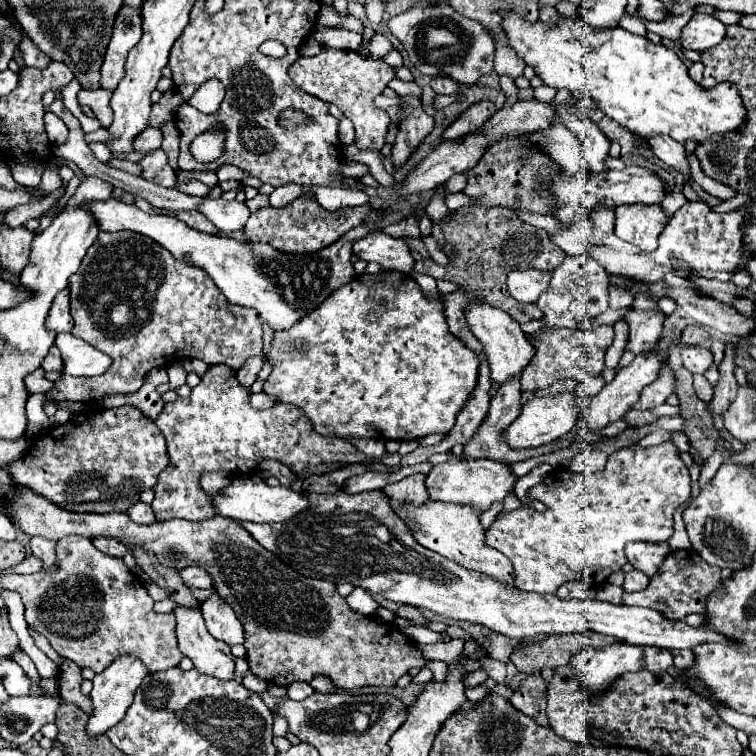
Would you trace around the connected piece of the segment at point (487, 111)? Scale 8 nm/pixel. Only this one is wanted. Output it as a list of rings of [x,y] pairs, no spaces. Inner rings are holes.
[[[482,101],[482,103],[476,103],[472,105],[466,113],[460,115],[460,119],[456,119],[446,131],[444,131],[444,139],[462,139],[464,135],[476,131],[478,127],[482,127],[492,115],[496,113],[496,107],[494,103],[490,101]]]

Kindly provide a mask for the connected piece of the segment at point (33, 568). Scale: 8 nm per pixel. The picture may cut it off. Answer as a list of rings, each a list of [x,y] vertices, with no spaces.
[[[31,555],[26,557],[22,563],[11,567],[10,569],[4,570],[2,573],[4,574],[32,574],[42,570],[42,562],[36,558],[35,556]]]

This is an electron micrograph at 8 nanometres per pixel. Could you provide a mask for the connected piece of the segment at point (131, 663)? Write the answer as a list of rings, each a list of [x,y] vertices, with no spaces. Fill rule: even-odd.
[[[124,655],[124,657],[118,657],[116,661],[112,661],[112,665],[106,671],[98,673],[92,679],[94,689],[92,689],[90,697],[94,701],[94,713],[88,719],[88,735],[102,735],[102,733],[106,733],[110,727],[114,727],[126,715],[126,709],[132,705],[132,697],[134,697],[136,687],[142,683],[142,679],[148,673],[150,673],[148,667],[138,657]]]

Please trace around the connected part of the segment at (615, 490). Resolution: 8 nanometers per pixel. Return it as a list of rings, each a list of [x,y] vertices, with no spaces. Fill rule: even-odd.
[[[666,441],[654,447],[624,447],[608,457],[604,471],[594,475],[578,475],[572,471],[552,471],[542,483],[530,487],[528,495],[548,505],[548,511],[536,513],[530,505],[522,503],[510,513],[498,513],[496,521],[486,531],[486,545],[498,549],[512,561],[512,577],[518,589],[534,593],[556,593],[568,581],[582,581],[586,587],[602,585],[606,579],[622,569],[624,545],[628,541],[668,541],[674,533],[672,515],[686,499],[690,499],[688,467],[678,457],[674,443]]]

